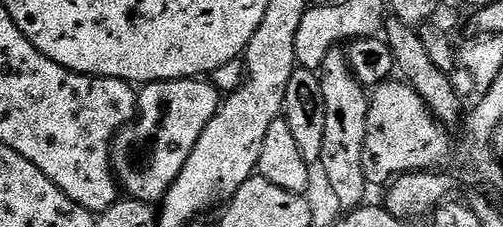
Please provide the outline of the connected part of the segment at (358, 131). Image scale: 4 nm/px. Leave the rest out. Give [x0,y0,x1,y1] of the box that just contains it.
[319,48,370,210]

